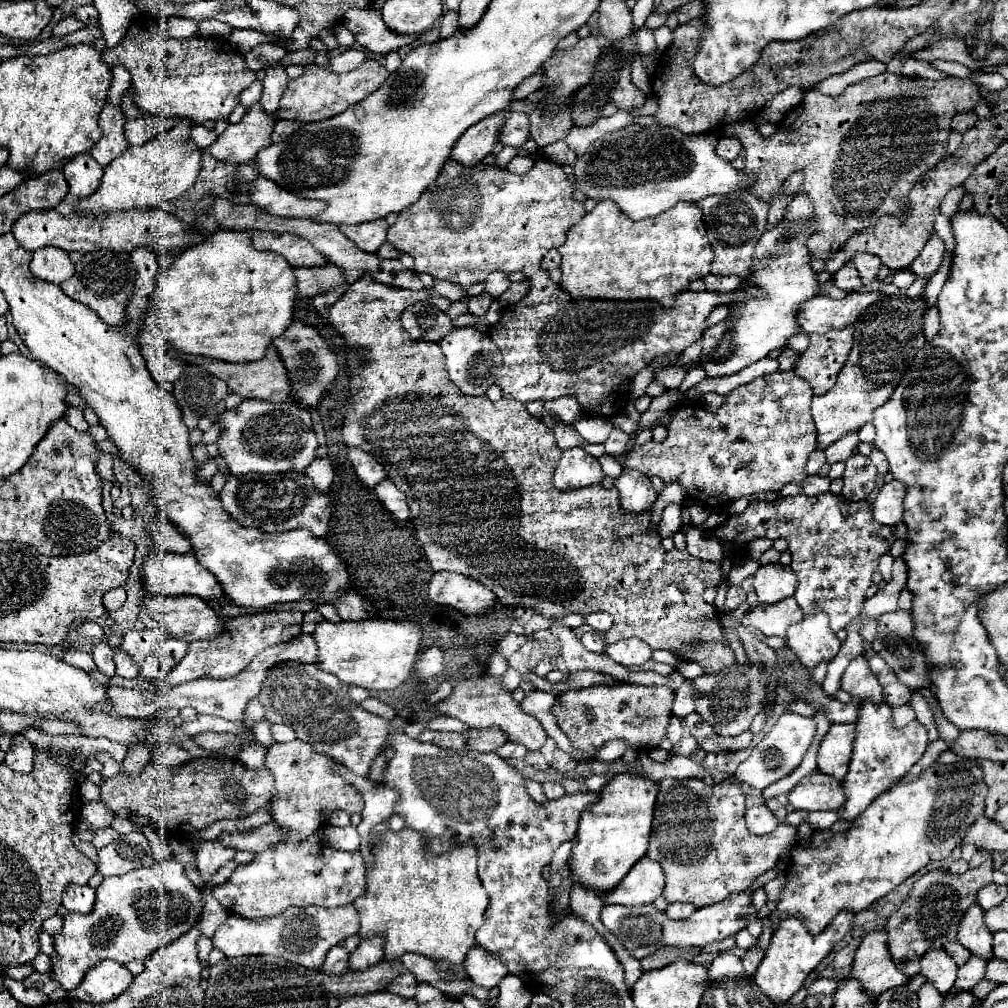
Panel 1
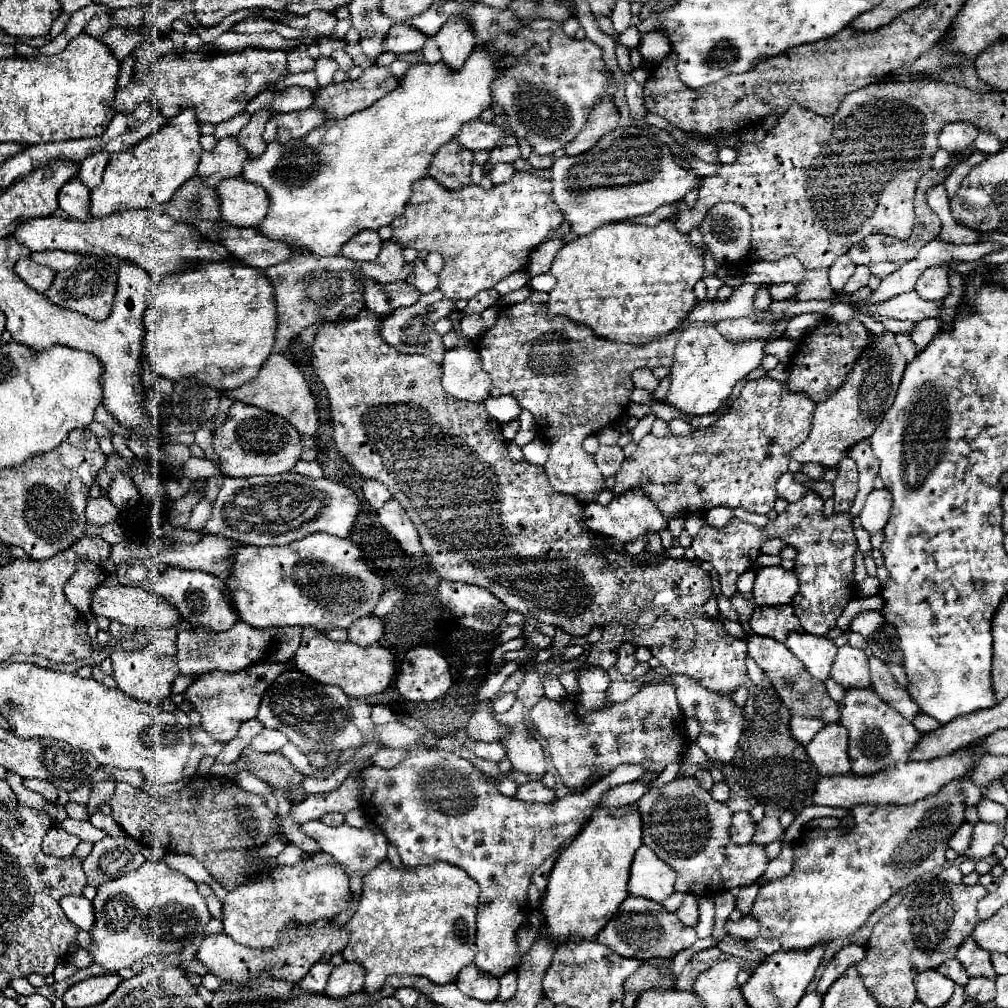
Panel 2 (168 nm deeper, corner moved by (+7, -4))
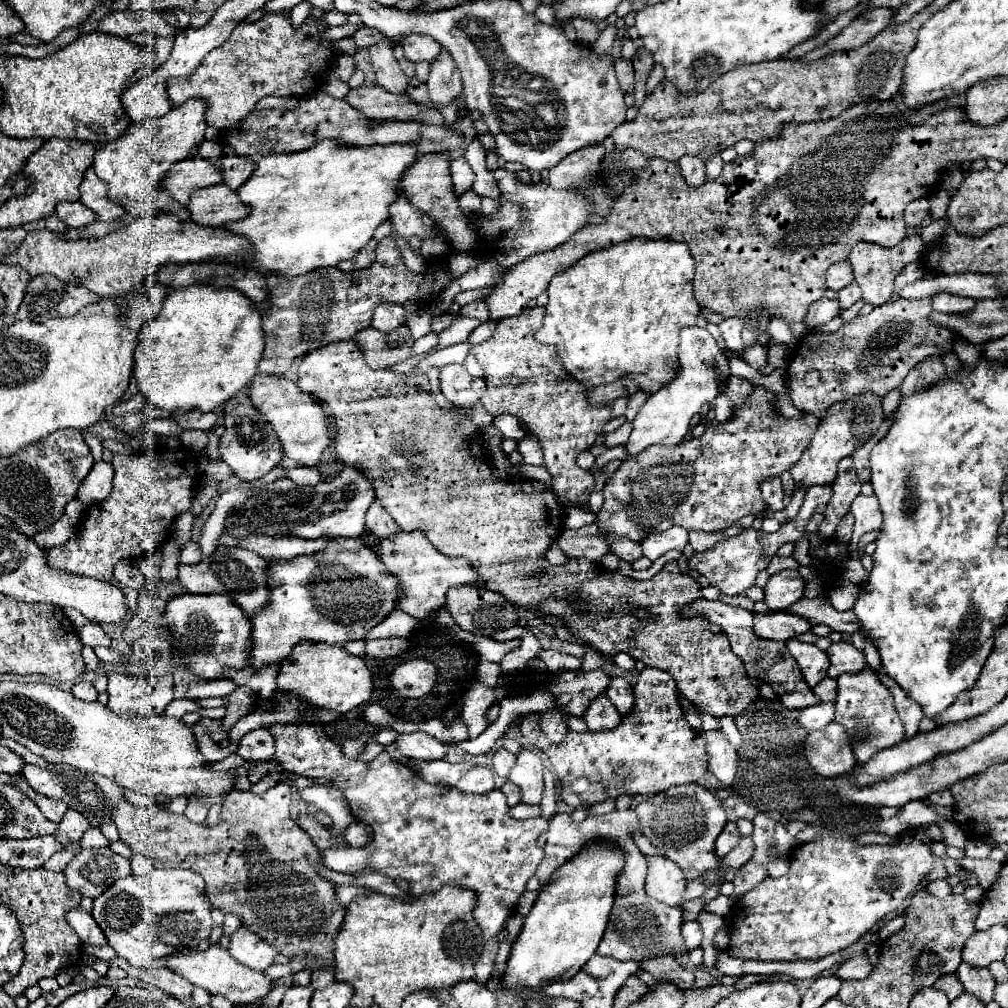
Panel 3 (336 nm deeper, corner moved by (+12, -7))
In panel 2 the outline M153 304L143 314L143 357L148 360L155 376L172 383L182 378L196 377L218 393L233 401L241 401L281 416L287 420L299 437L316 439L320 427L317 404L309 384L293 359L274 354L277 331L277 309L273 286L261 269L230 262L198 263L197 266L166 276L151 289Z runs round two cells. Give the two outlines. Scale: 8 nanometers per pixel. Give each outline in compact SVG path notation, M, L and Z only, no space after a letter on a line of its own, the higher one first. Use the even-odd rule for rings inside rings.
M230 262L198 263L197 266L166 276L151 289L153 304L143 314L143 357L155 376L172 383L196 377L218 393L226 394L253 381L272 354L277 331L277 309L273 286L261 269Z
M272 353L265 364L261 366L258 376L253 381L246 382L239 388L226 393L233 401L241 401L250 406L256 406L281 416L287 420L299 437L316 439L320 427L320 417L317 404L309 389L309 384L293 359L286 355Z

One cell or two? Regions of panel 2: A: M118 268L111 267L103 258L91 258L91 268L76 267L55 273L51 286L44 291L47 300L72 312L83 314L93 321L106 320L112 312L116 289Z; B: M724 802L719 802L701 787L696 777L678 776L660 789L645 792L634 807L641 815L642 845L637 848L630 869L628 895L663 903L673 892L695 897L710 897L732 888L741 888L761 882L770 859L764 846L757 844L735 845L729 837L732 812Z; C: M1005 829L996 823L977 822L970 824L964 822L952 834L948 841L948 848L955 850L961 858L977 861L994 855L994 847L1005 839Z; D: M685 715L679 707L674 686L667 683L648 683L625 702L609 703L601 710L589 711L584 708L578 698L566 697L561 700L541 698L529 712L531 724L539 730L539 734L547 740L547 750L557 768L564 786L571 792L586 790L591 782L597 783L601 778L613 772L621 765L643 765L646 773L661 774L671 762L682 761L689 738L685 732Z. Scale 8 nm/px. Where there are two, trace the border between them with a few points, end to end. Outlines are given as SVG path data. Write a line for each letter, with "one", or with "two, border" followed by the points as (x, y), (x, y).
A: one
B: two, border (642, 844), (645, 843), (676, 873), (673, 886), (676, 890)
C: two, border (974, 825), (973, 832), (970, 835), (969, 846), (961, 856)
D: one

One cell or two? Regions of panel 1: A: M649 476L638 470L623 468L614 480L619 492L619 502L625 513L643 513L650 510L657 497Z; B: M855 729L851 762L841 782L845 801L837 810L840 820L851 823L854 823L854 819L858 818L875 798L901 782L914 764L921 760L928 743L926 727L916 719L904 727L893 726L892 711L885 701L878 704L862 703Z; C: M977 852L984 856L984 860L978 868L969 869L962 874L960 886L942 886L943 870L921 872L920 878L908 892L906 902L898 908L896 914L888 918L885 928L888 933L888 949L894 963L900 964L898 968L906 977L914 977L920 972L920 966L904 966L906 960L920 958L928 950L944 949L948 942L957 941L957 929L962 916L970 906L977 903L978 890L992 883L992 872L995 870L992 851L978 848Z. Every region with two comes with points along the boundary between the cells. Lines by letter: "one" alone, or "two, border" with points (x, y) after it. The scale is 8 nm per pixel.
A: one
B: one
C: one

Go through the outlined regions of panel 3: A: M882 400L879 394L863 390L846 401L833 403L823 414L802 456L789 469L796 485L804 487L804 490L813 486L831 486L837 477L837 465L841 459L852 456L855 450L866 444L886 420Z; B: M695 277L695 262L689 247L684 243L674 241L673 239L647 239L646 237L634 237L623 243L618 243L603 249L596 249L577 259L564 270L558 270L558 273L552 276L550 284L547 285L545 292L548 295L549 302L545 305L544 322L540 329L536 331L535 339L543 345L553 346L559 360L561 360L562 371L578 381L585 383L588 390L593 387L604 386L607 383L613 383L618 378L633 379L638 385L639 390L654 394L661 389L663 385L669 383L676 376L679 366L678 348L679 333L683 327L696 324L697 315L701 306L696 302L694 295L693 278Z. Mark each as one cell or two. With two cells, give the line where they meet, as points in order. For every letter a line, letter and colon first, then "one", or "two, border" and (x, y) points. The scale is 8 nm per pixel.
A: one
B: one

